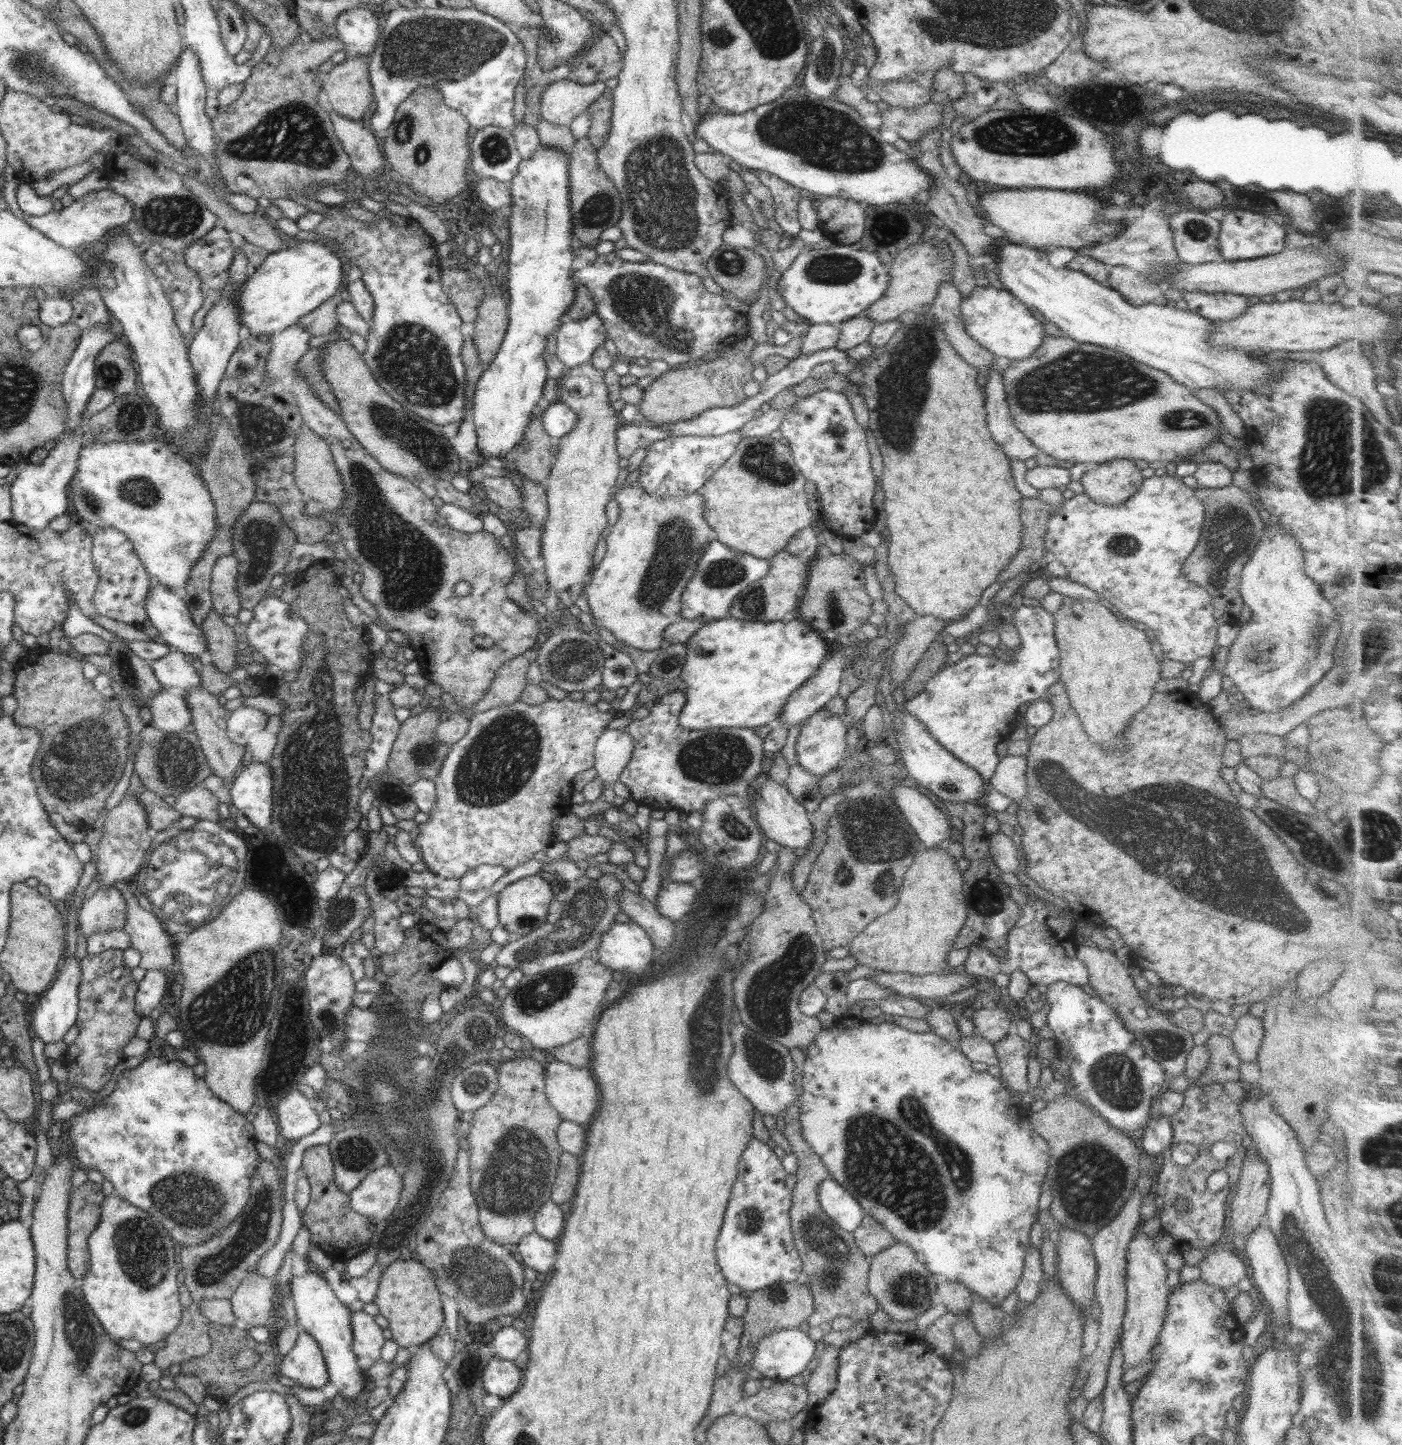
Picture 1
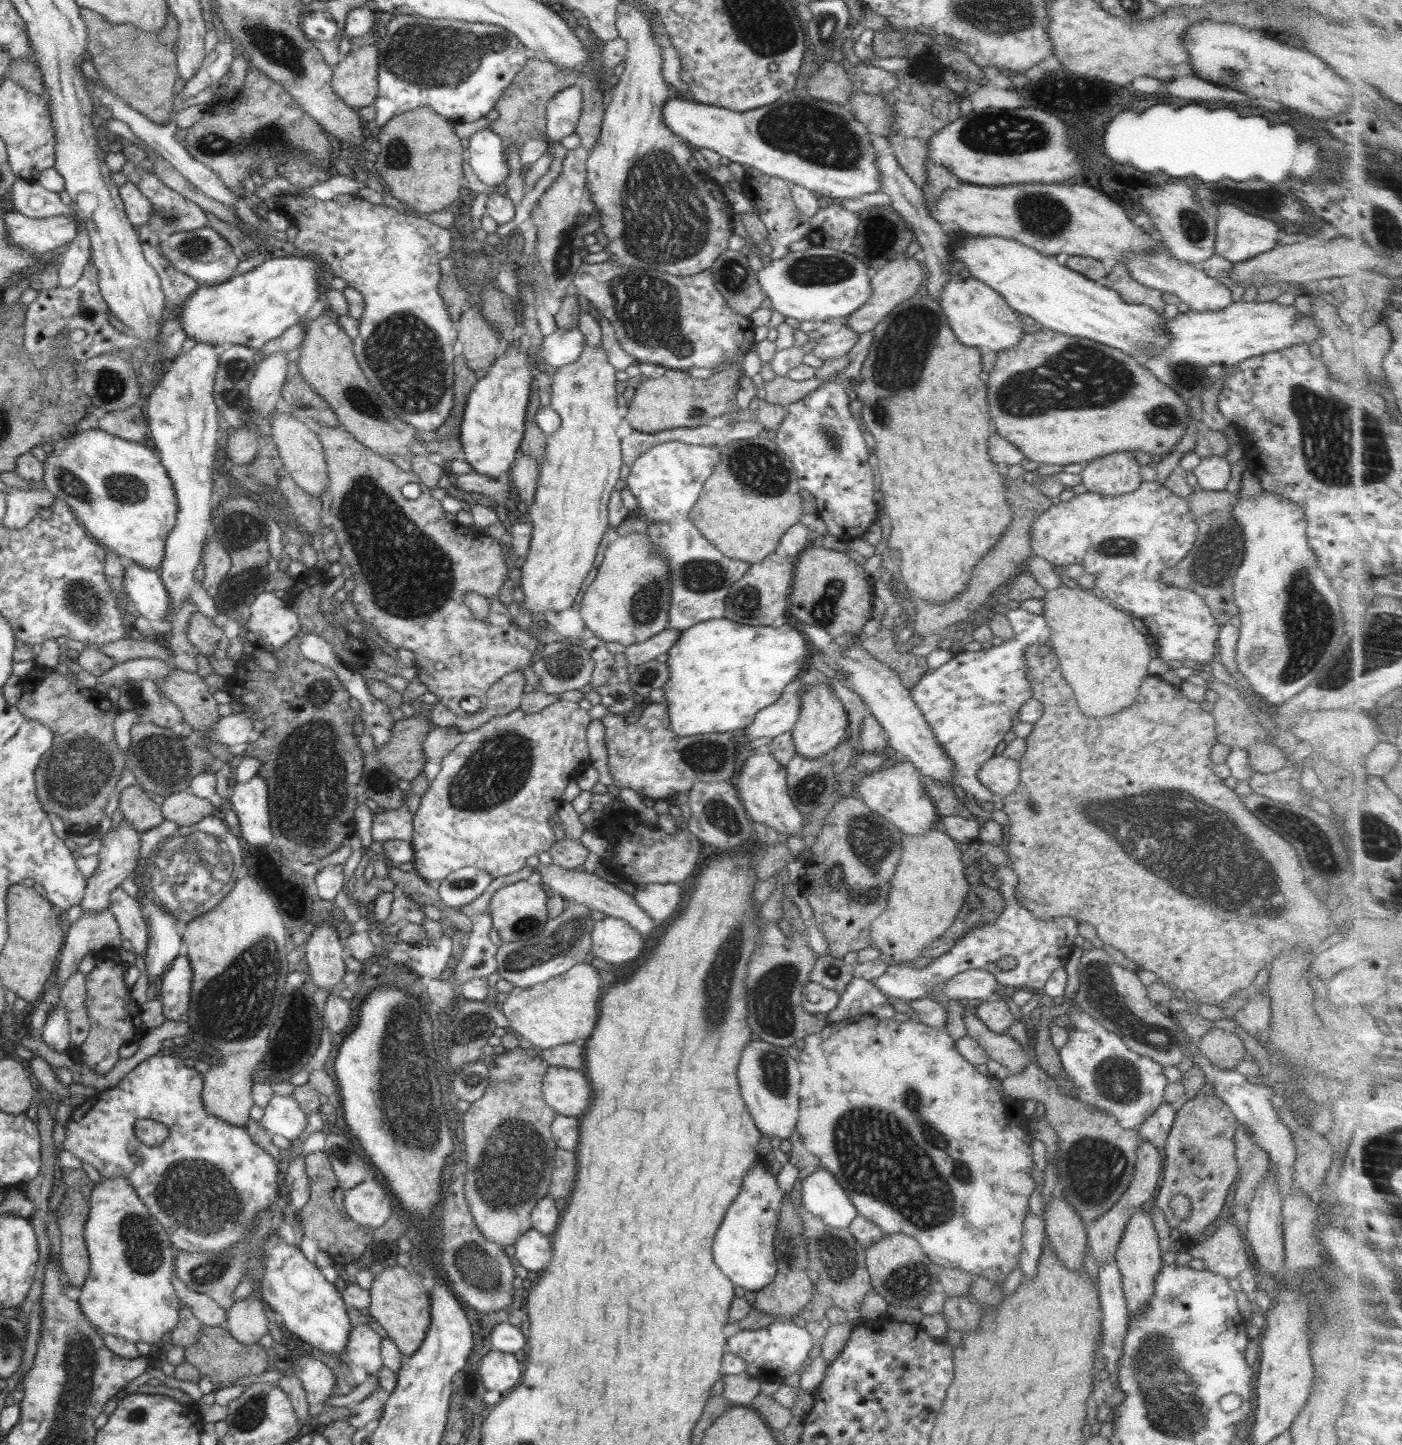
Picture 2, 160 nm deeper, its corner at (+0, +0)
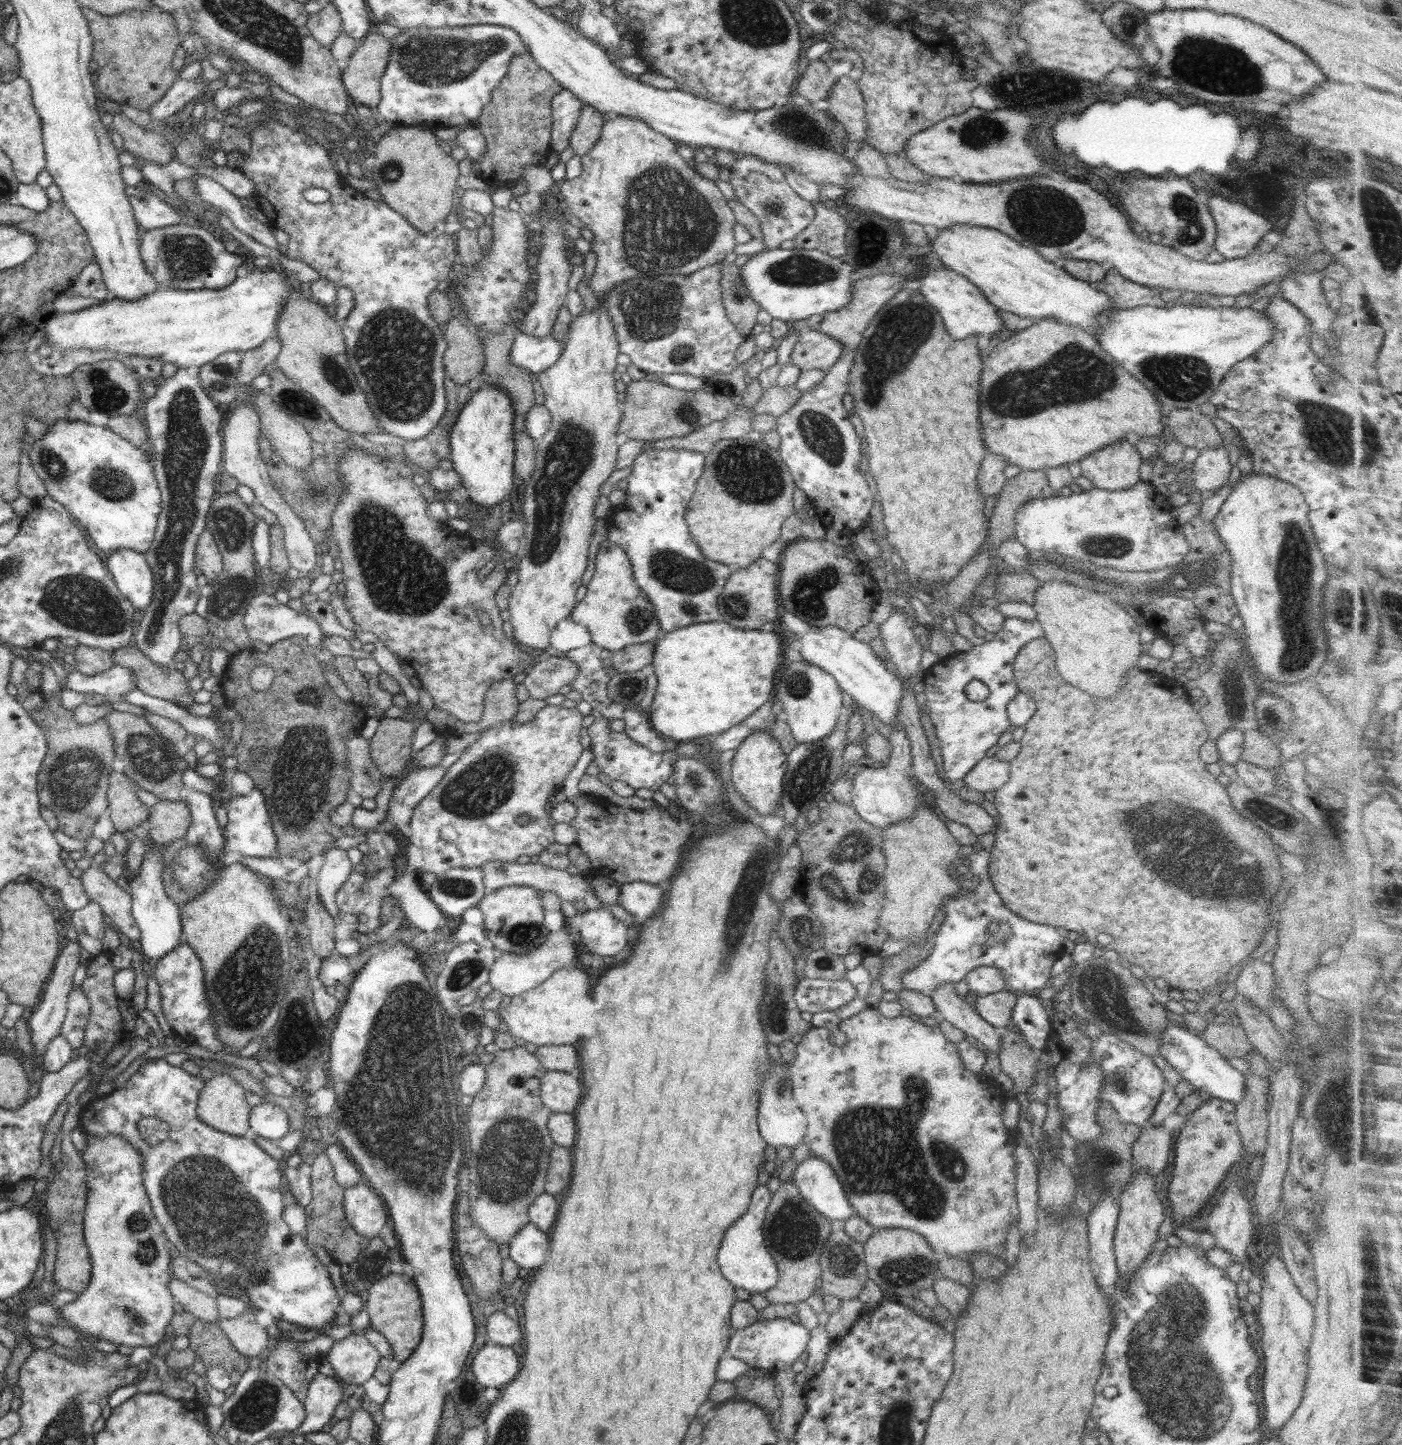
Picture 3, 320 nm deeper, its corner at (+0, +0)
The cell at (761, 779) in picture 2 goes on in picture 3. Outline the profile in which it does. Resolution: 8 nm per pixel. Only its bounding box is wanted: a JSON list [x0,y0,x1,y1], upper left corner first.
[731,729,787,815]

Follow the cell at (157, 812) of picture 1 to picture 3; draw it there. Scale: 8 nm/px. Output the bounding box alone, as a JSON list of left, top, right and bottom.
[107,771,149,830]

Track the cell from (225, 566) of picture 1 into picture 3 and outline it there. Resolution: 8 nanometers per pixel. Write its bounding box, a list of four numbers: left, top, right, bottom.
[194,529,223,586]

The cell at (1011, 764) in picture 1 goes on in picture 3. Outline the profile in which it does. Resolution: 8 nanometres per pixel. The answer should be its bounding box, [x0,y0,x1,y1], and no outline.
[964,756,1010,796]

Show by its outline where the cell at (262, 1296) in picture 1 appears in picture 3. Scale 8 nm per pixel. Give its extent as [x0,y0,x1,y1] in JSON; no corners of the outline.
[217,1312,272,1363]

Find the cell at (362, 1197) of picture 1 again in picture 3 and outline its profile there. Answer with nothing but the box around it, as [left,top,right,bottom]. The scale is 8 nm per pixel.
[343,1181,390,1239]

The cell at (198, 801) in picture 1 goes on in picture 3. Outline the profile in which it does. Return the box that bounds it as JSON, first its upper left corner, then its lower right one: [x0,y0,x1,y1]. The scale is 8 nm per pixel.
[138,800,191,847]

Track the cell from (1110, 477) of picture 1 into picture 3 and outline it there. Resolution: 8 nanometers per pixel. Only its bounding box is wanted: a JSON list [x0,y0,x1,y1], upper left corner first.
[1078,439,1143,490]

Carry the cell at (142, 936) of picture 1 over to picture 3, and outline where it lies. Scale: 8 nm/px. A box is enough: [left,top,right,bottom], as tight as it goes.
[80,862,141,944]

